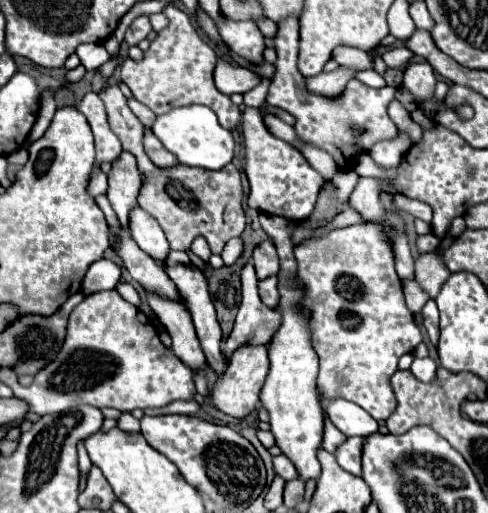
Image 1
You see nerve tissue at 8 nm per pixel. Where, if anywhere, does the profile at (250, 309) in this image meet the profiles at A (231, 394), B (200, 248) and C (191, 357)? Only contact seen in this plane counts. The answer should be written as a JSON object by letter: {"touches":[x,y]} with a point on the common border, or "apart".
{"A":{"touches":[244,345]},"B":"apart","C":"apart"}

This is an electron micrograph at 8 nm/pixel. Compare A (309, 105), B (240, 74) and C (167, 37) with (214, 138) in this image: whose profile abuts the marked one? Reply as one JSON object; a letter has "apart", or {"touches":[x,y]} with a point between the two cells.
{"A":"apart","B":"apart","C":{"touches":[201,105]}}

